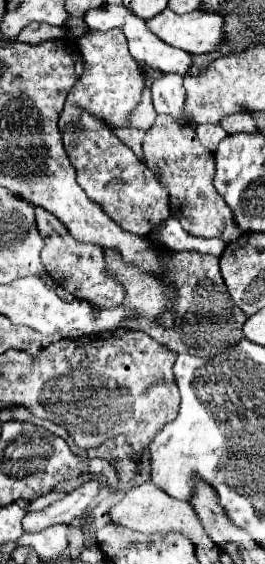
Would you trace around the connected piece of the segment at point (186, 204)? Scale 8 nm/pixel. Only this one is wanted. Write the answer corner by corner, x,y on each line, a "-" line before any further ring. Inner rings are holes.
157,117
155,125
145,133
143,151
149,169
157,171
159,181
169,187
171,215
183,225
187,233
195,237
219,237
225,243
233,243
243,235
235,223
233,211
213,187
215,157
209,149
201,147
191,125
181,125
173,123
173,119

